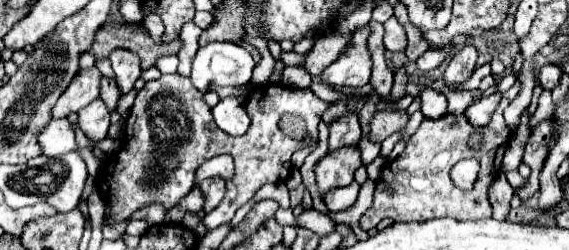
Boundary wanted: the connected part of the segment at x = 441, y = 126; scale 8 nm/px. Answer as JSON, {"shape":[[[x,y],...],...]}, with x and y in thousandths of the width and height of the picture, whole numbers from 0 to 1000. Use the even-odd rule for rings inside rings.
{"shape":[[[907,324],[889,372],[882,372],[882,396],[854,508],[830,508],[815,460],[794,460],[784,452],[773,476],[745,476],[735,508],[735,524],[721,548],[714,572],[714,596],[692,636],[682,644],[682,660],[668,684],[668,708],[661,724],[657,764],[657,812],[654,828],[636,860],[633,908],[640,924],[661,908],[671,876],[685,868],[692,884],[752,884],[763,868],[798,868],[805,876],[858,876],[865,868],[865,828],[858,812],[858,748],[868,732],[872,692],[882,668],[882,628],[893,588],[896,524],[886,492],[886,436],[896,420],[896,404],[910,380],[914,332]],[[830,524],[840,524],[851,564],[844,596],[830,596],[822,580],[822,556]],[[833,628],[844,644],[844,692],[833,732],[830,764],[805,756],[791,716],[791,676],[808,636]]]}

